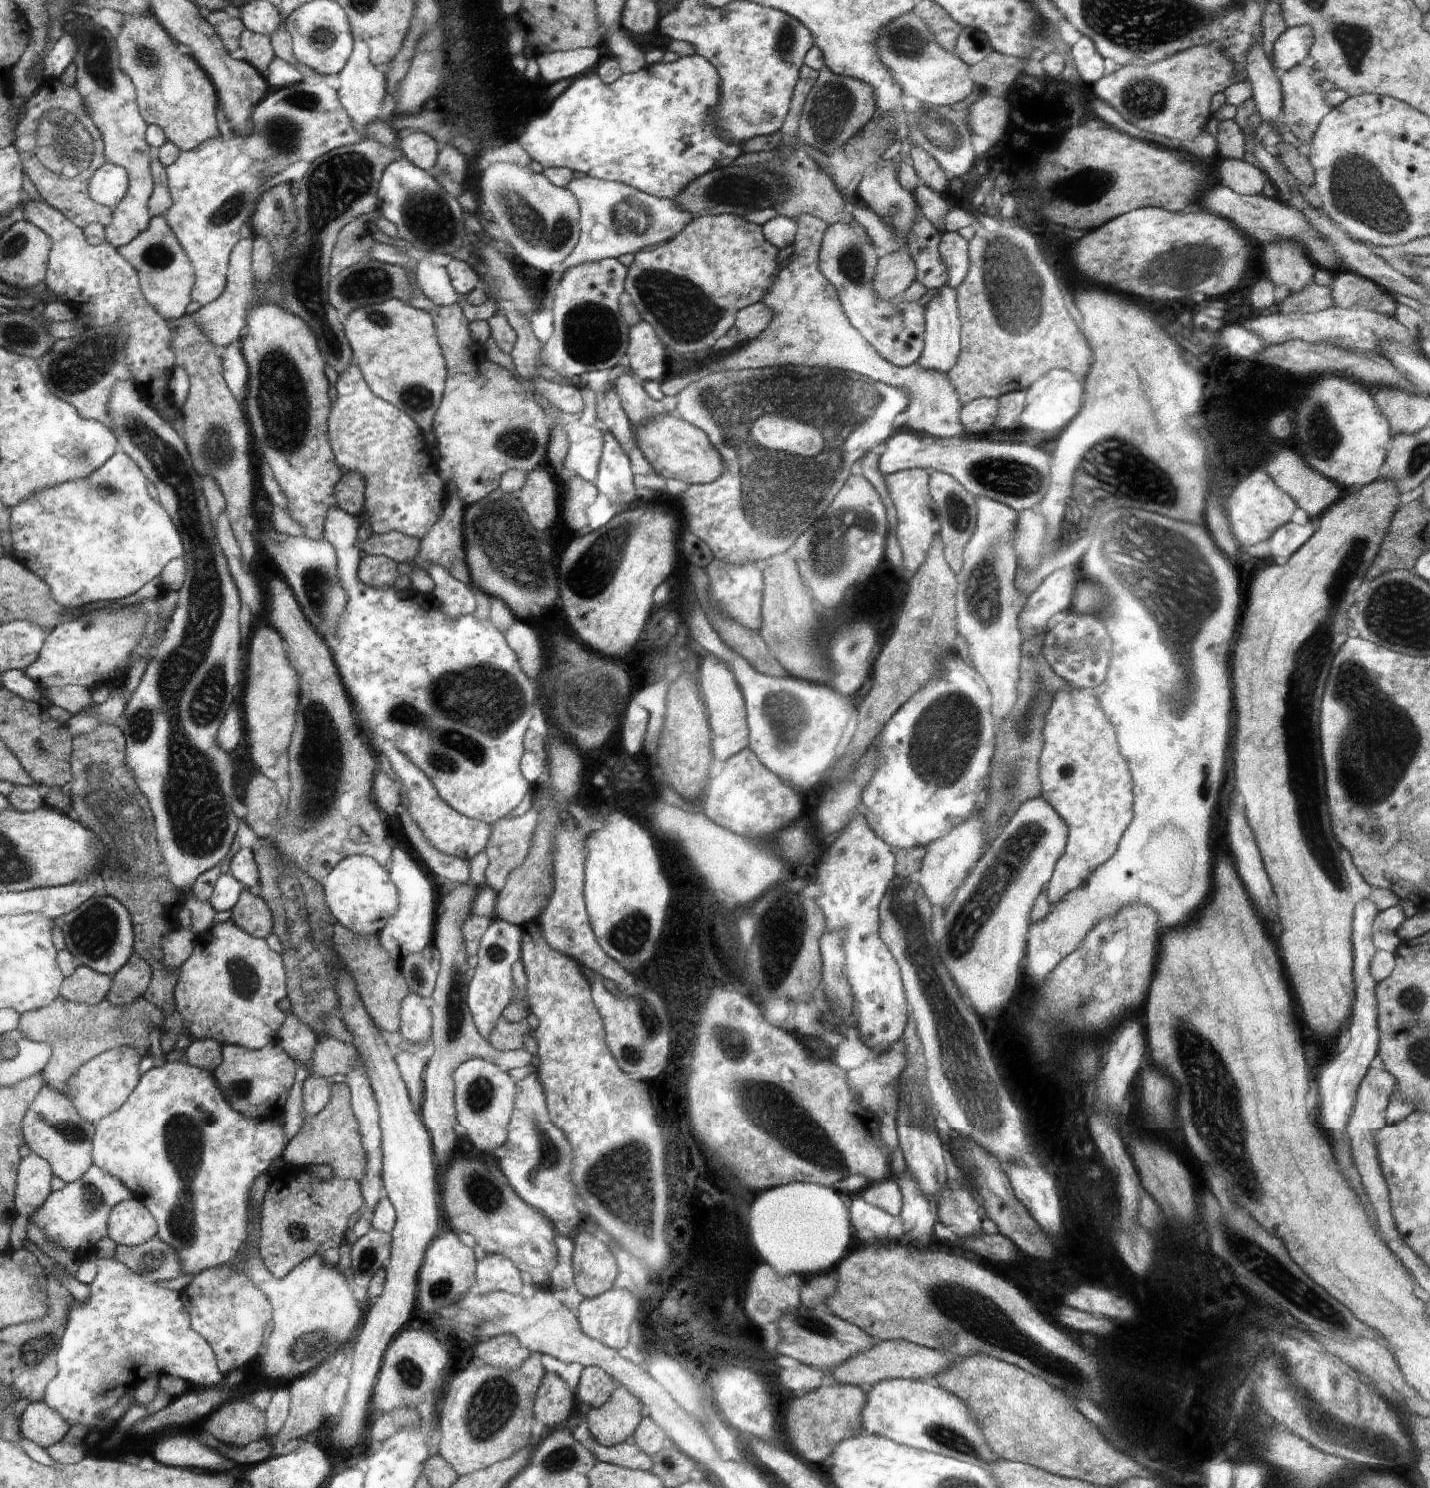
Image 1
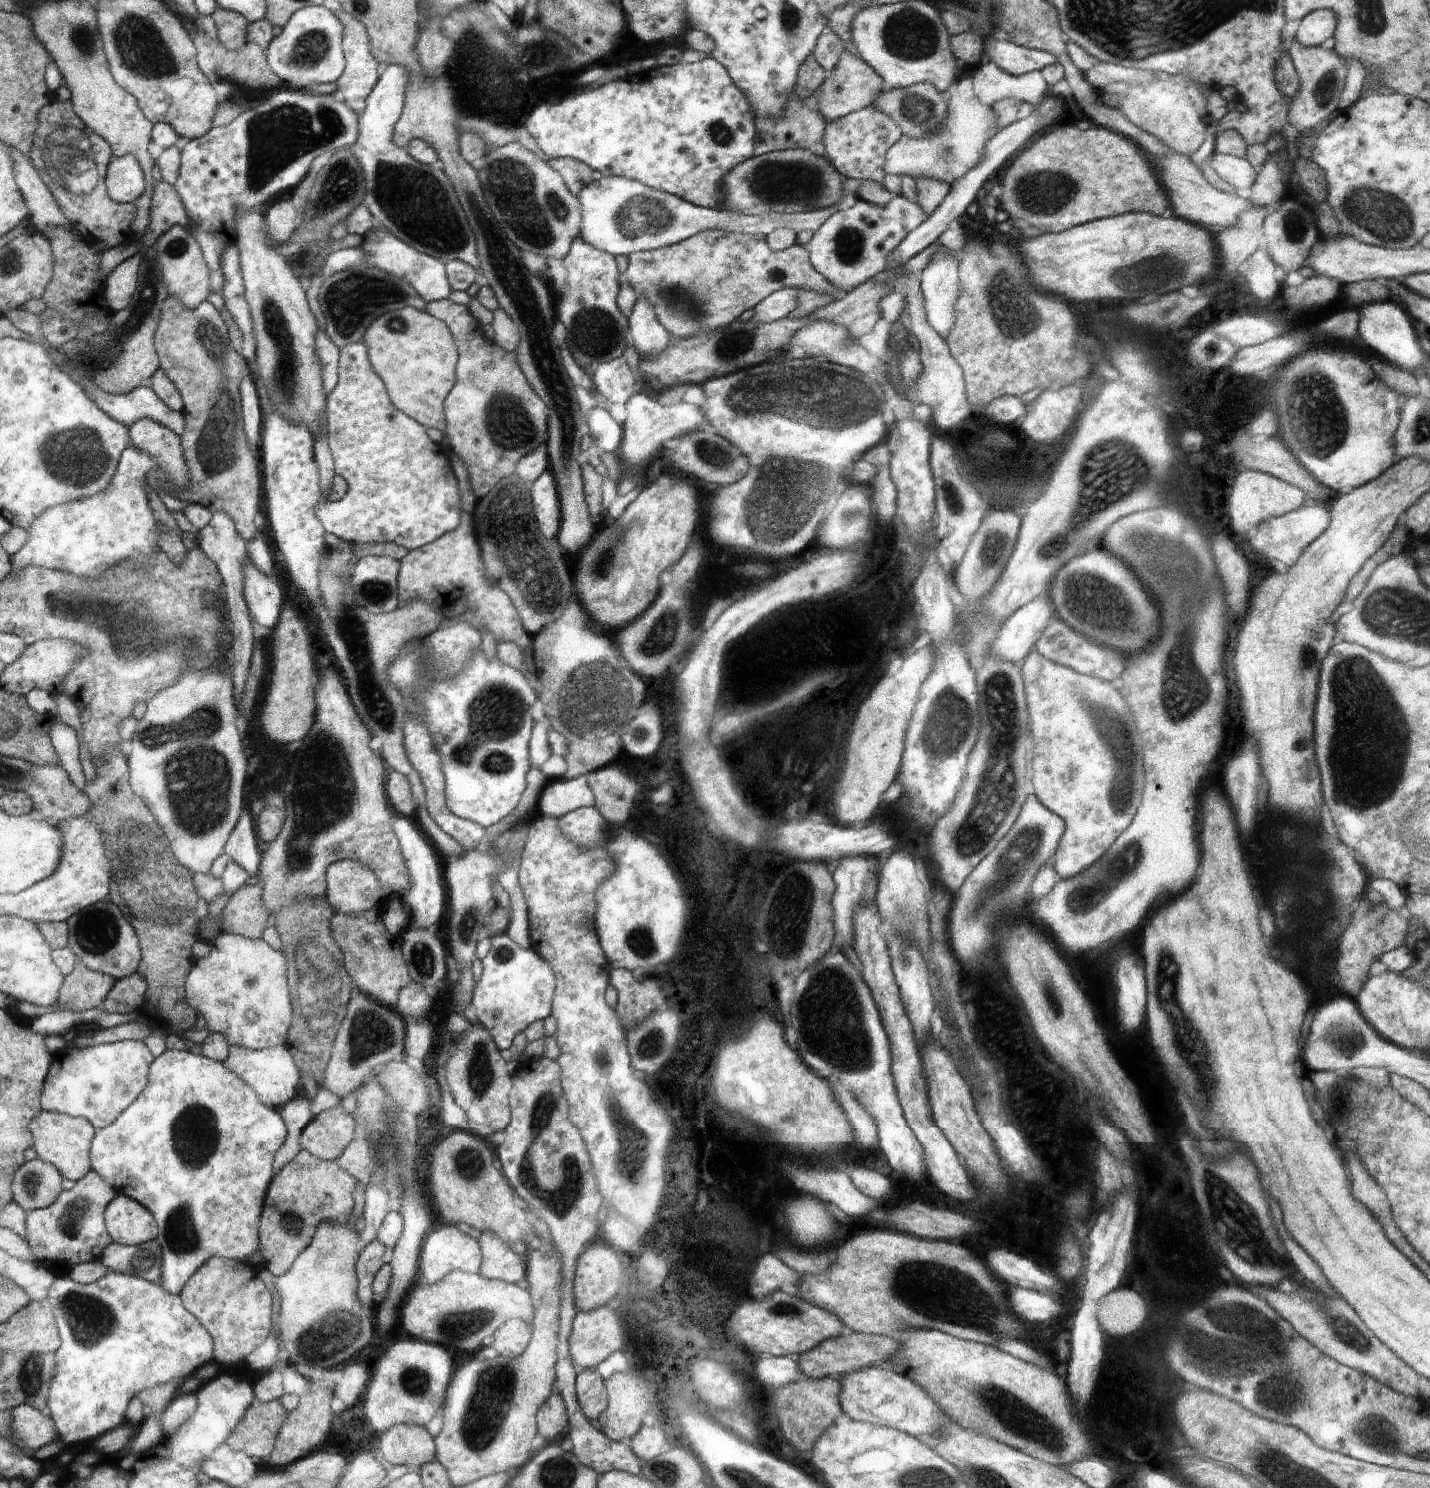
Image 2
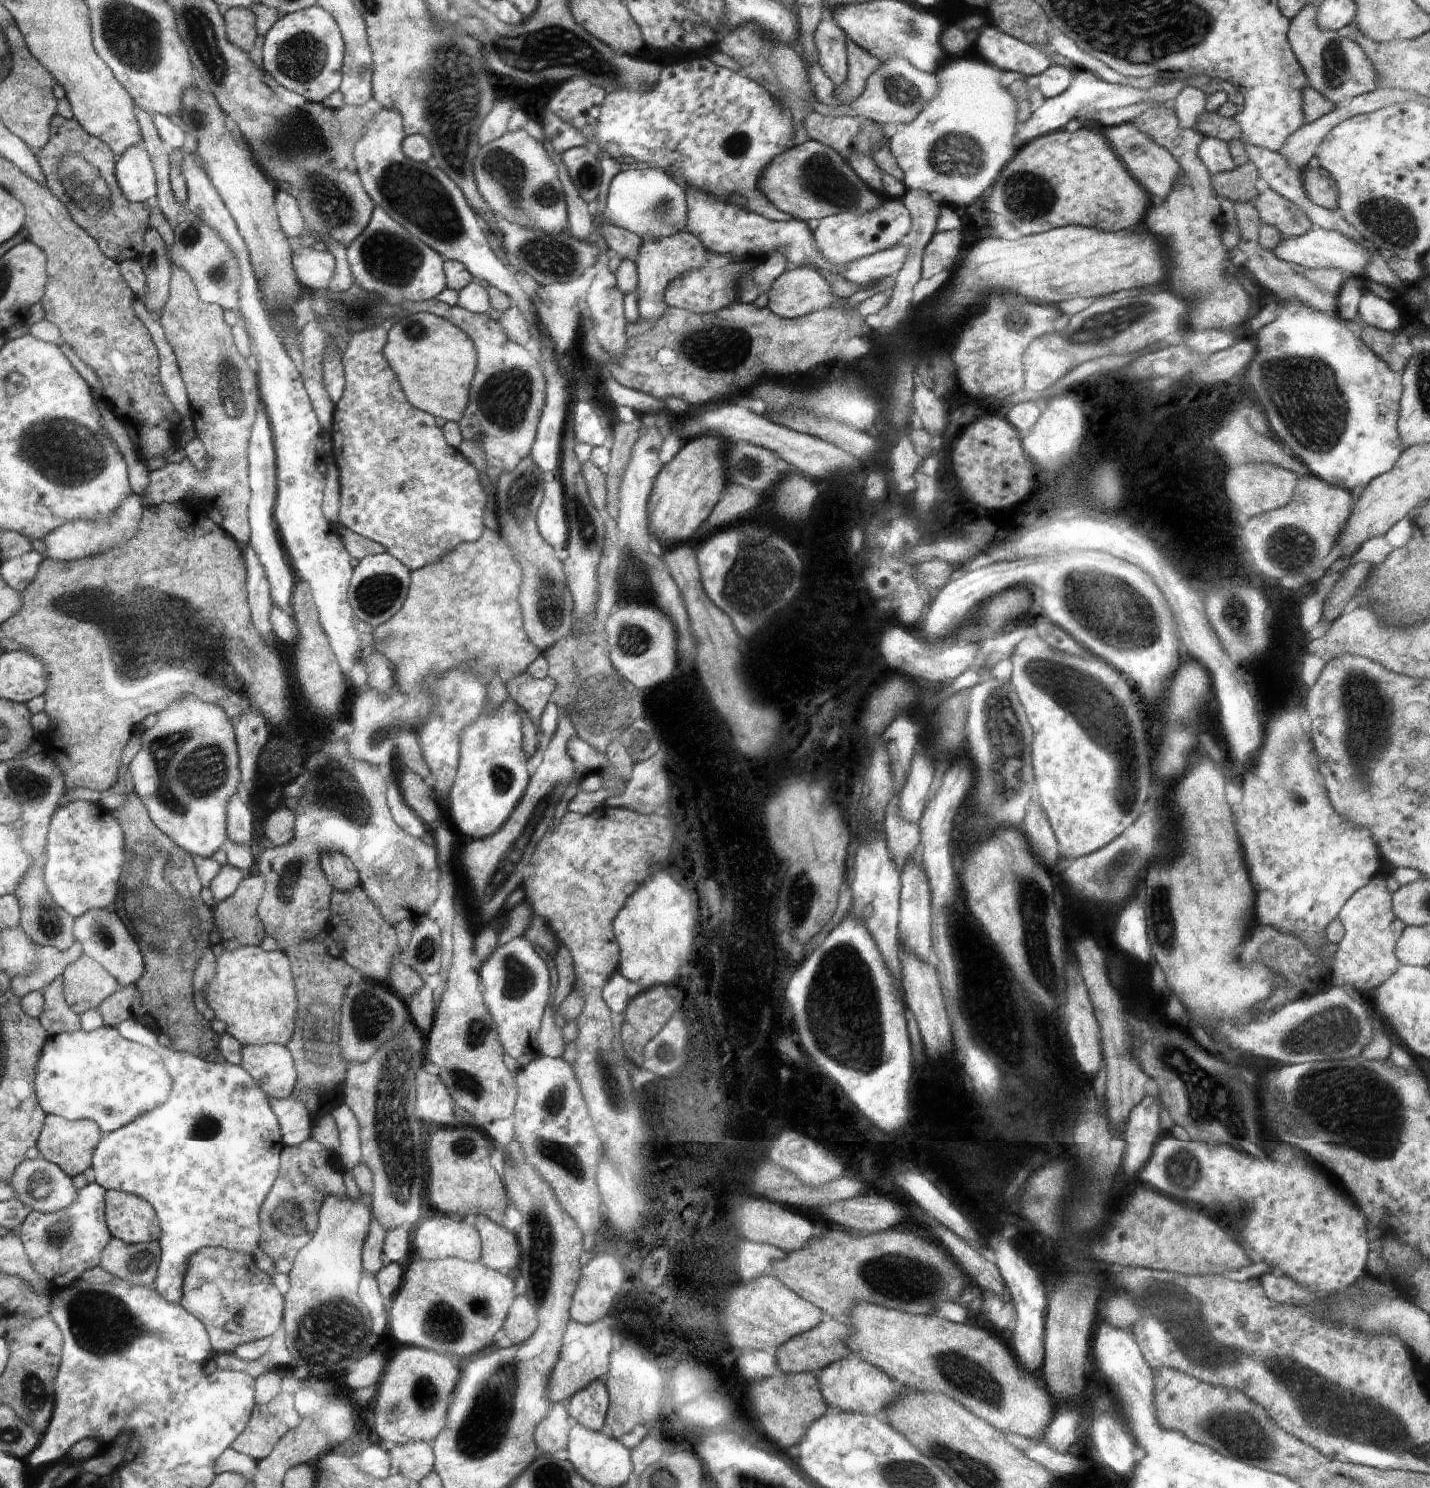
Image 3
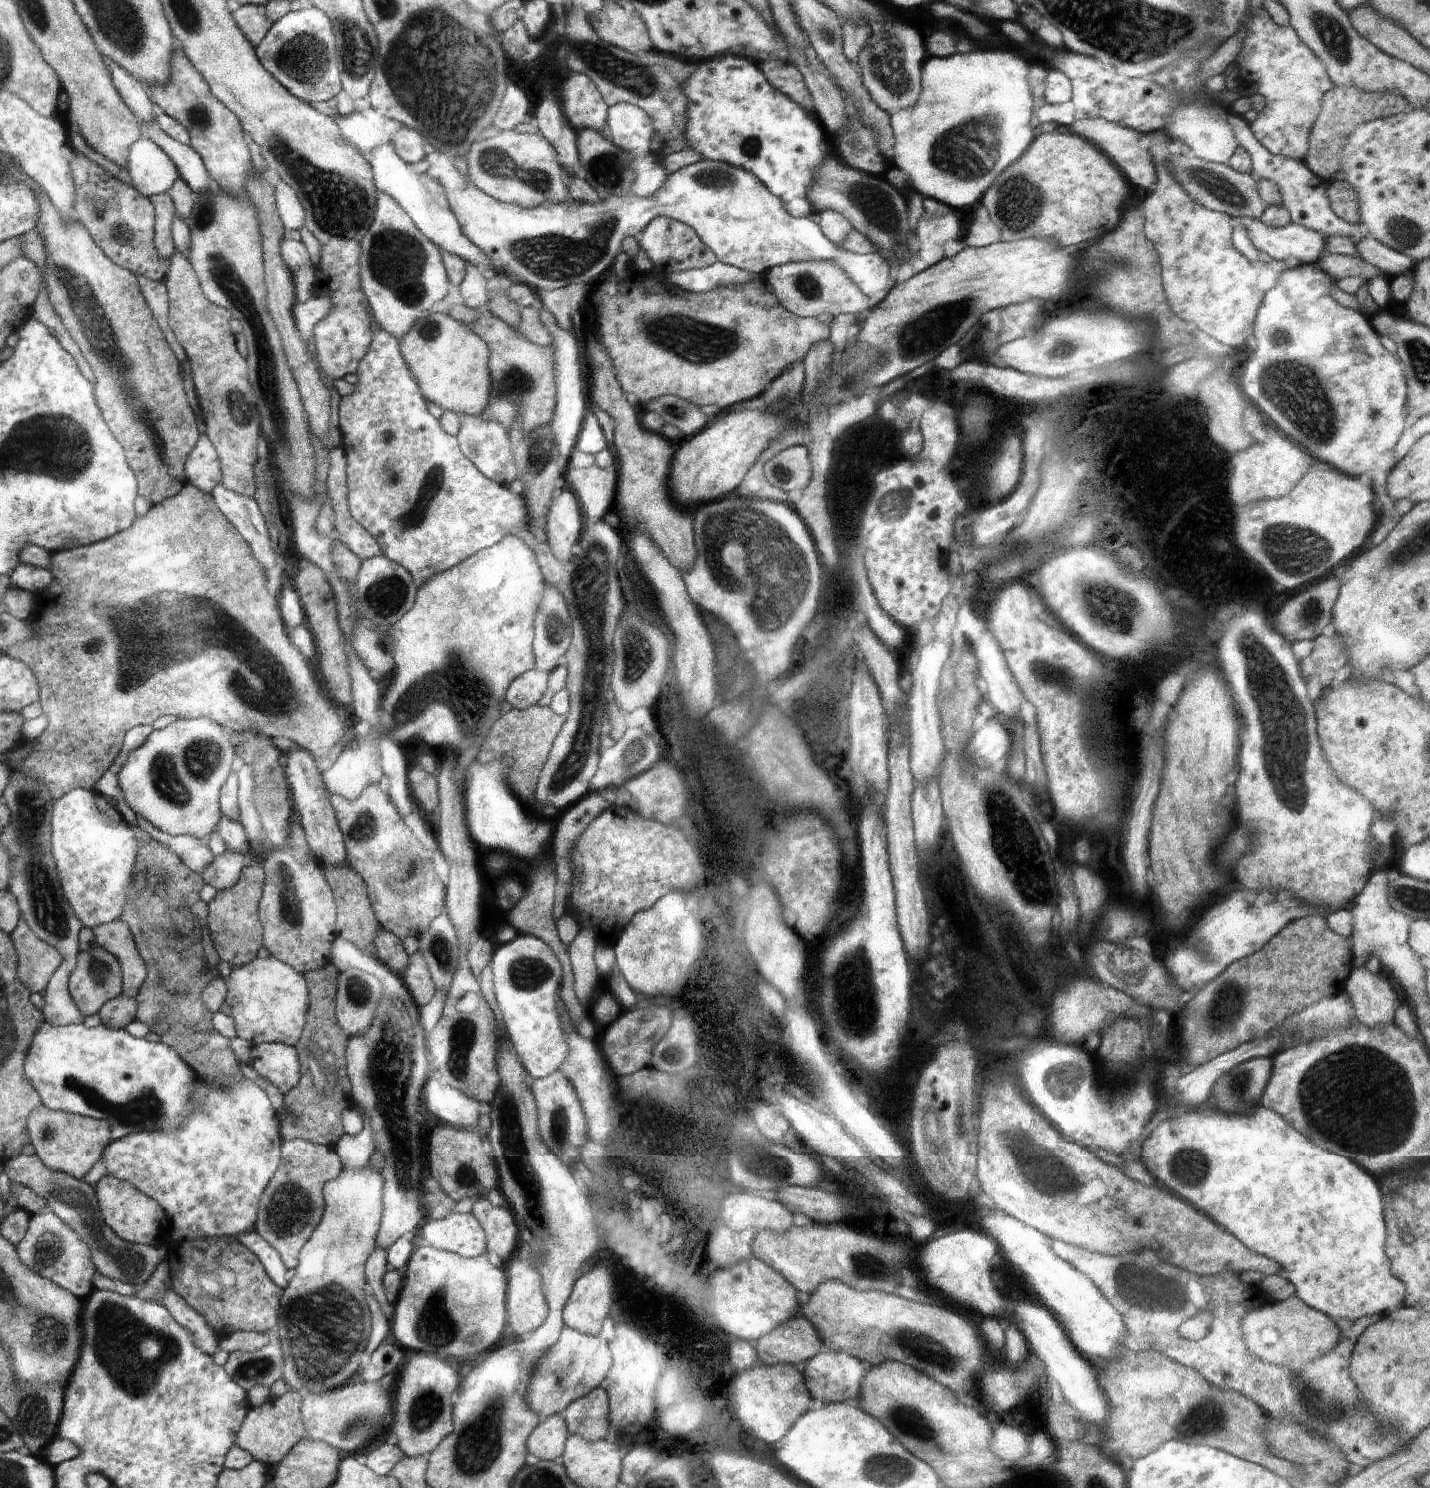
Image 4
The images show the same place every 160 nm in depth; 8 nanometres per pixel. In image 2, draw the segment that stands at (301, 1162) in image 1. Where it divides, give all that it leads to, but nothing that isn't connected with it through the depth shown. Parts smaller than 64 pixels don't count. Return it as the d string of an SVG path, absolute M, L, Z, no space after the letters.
M338 1104L337 1108L324 1110L324 1112L314 1115L313 1120L302 1130L300 1150L308 1150L319 1160L337 1160L351 1146L352 1140L355 1139L355 1128L358 1126L359 1121L356 1120L356 1116L352 1112L348 1112L348 1108L342 1108L341 1104Z

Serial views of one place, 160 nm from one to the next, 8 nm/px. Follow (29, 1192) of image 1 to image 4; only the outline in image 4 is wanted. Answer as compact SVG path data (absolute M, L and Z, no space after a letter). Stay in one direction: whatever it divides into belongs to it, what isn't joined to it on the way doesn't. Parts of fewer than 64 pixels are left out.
M20 1154L6 1160L5 1170L12 1183L23 1184L39 1196L42 1195L46 1199L48 1208L57 1217L60 1217L60 1220L71 1225L72 1230L75 1230L86 1242L92 1252L92 1262L98 1272L105 1277L140 1288L154 1274L156 1266L159 1266L160 1262L167 1258L169 1245L153 1247L131 1243L120 1237L101 1216L96 1188L83 1179L77 1179L62 1171L49 1169L36 1154Z

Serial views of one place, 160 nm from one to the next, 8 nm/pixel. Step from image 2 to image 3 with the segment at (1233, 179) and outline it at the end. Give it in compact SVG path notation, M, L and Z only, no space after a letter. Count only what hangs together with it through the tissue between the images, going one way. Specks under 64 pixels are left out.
M1205 135L1197 150L1198 156L1206 165L1211 176L1231 171L1235 166L1226 141Z

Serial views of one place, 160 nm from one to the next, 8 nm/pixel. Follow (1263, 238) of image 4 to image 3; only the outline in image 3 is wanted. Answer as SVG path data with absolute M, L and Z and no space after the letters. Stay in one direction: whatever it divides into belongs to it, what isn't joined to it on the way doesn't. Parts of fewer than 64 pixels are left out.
M1320 227L1312 228L1303 235L1282 239L1273 248L1272 252L1280 260L1304 266L1304 268L1333 268L1340 269L1343 274L1352 273L1363 276L1367 255L1365 248L1357 245L1354 241L1342 236L1339 232L1321 229Z

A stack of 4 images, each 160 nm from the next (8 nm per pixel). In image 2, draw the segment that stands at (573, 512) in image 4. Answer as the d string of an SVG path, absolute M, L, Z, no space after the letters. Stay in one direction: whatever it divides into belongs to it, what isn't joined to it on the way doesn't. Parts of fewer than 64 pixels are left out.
M544 470L532 484L531 500L539 528L548 539L555 539L560 531L561 511L557 485L550 470Z

